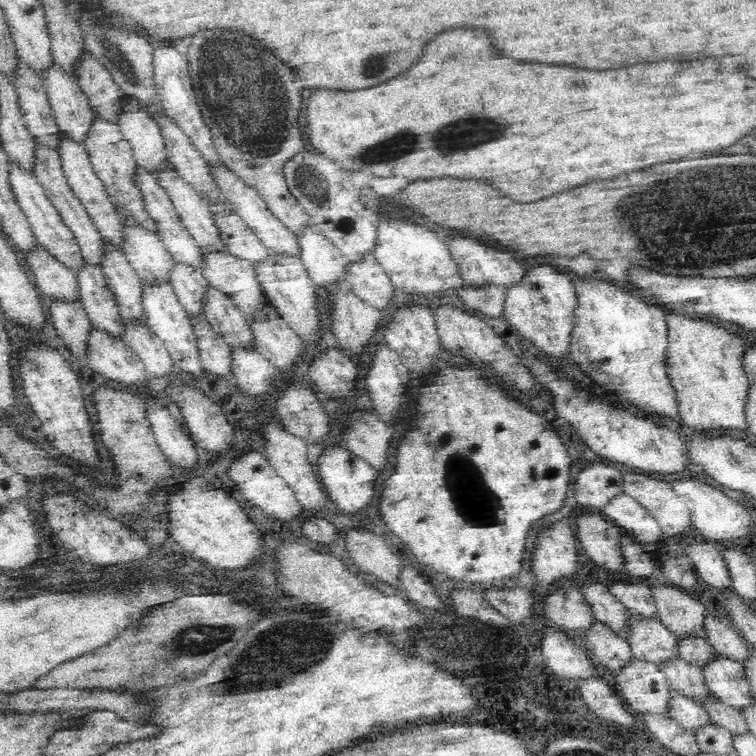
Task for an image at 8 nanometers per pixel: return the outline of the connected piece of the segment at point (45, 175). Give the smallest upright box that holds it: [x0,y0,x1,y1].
[35,145,106,272]

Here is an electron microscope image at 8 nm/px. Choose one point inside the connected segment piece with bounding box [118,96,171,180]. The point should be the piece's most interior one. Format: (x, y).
(144, 134)

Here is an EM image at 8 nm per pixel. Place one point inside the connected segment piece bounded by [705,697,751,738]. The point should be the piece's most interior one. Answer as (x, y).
(725, 717)

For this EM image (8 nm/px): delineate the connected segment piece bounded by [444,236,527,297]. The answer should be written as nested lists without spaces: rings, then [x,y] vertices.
[[[448,236],[444,238],[446,245],[450,247],[450,253],[454,256],[456,264],[464,277],[466,287],[473,290],[490,290],[497,288],[505,293],[505,297],[510,294],[512,288],[518,288],[526,280],[527,266],[523,263],[513,260],[513,257],[498,248],[487,248],[478,244],[475,240],[466,240],[460,236]]]

